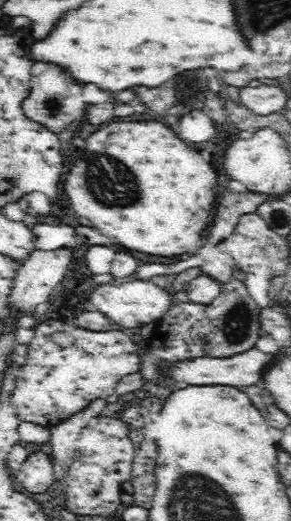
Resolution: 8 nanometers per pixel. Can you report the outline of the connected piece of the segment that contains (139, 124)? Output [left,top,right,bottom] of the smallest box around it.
[60,120,216,257]

